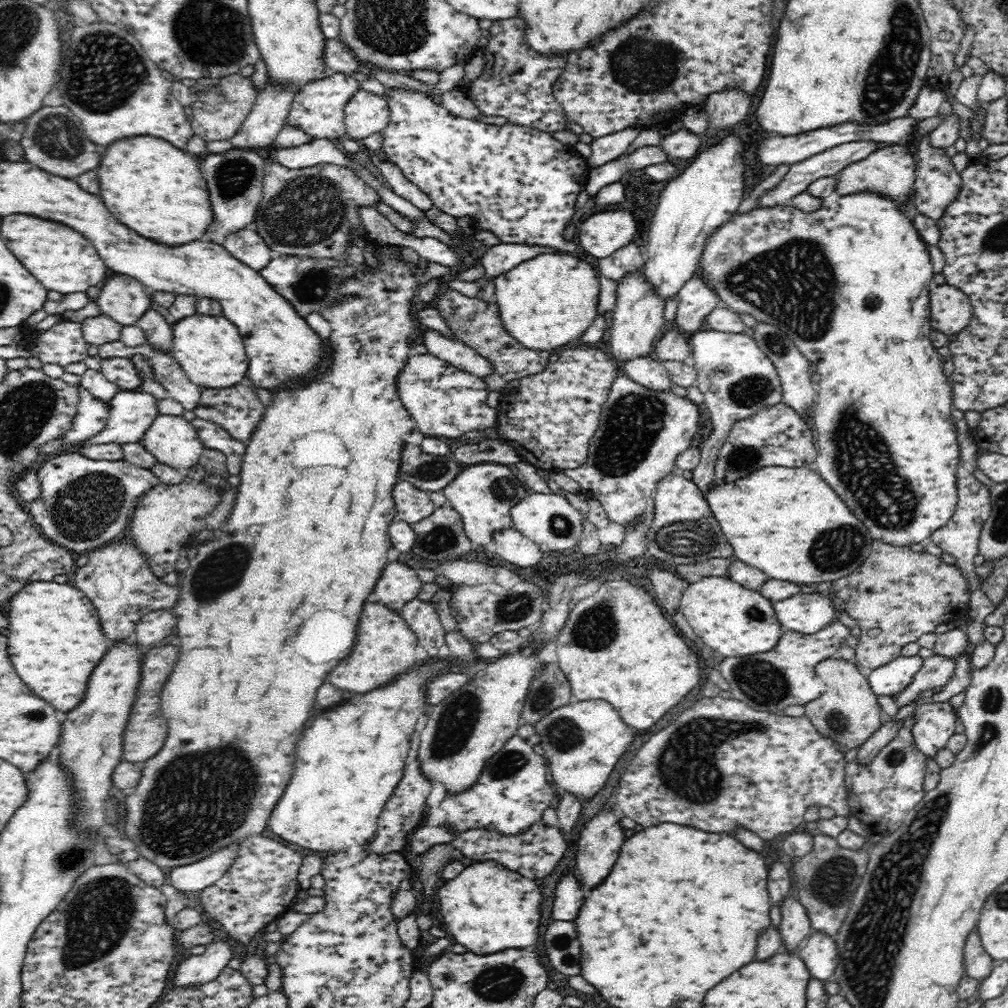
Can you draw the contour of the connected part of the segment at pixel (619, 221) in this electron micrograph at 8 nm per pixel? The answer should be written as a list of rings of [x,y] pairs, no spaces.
[[[616,209],[589,216],[581,224],[577,240],[588,254],[601,259],[632,243],[636,232],[636,219],[630,213]]]

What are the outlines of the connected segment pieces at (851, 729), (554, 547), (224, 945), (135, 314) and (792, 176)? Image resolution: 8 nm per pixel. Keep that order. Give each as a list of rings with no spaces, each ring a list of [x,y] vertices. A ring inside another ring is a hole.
[[[829,658],[815,666],[815,673],[827,689],[816,700],[805,706],[805,717],[816,727],[822,737],[836,743],[836,749],[846,753],[862,746],[884,724],[880,720],[880,705],[856,664],[844,659]]]
[[[530,492],[516,506],[512,507],[514,529],[538,544],[542,553],[570,550],[578,545],[584,532],[585,516],[576,510],[566,497],[556,493]]]
[[[227,939],[214,941],[206,945],[204,953],[183,960],[176,968],[174,986],[196,986],[216,980],[233,958],[232,946]]]
[[[111,272],[100,285],[100,293],[97,298],[97,305],[101,314],[110,316],[122,326],[135,325],[153,305],[153,295],[148,293],[145,286],[131,276]]]
[[[874,141],[847,142],[829,148],[824,152],[815,154],[810,158],[801,160],[802,162],[792,164],[792,166],[790,166],[790,171],[786,174],[786,176],[784,176],[784,180],[782,180],[776,188],[769,191],[759,199],[759,206],[776,206],[776,204],[784,205],[786,200],[790,200],[790,198],[794,198],[794,196],[802,192],[807,192],[808,186],[810,186],[814,181],[828,176],[835,176],[837,172],[844,170],[846,166],[850,166],[850,164],[864,160],[870,152],[874,152],[874,150],[878,149],[882,145],[884,144]]]

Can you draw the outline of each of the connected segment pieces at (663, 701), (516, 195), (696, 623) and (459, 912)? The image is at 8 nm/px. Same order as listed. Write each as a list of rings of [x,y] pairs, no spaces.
[[[618,580],[602,583],[598,592],[581,599],[569,612],[566,624],[557,634],[556,648],[559,669],[566,675],[574,701],[602,698],[610,702],[629,726],[646,730],[676,706],[700,680],[700,666],[696,654],[674,632],[664,618],[662,609],[646,590]]]
[[[386,87],[386,91],[384,98],[390,109],[390,120],[381,131],[380,149],[409,181],[428,193],[434,207],[456,218],[477,218],[477,228],[492,230],[500,243],[551,246],[557,252],[576,254],[576,244],[566,240],[562,232],[576,212],[574,202],[584,190],[591,167],[588,160],[576,155],[572,145],[562,144],[551,133],[531,126],[497,126],[456,116],[419,90]]]
[[[708,576],[689,584],[682,593],[679,609],[700,640],[715,651],[718,658],[740,658],[770,652],[784,634],[773,601],[758,591],[743,588],[728,577]]]
[[[494,861],[474,862],[452,880],[446,881],[437,892],[440,900],[440,914],[454,942],[466,947],[467,951],[486,956],[502,952],[509,948],[526,950],[537,944],[538,928],[540,928],[542,891],[534,879],[526,878],[504,865]]]

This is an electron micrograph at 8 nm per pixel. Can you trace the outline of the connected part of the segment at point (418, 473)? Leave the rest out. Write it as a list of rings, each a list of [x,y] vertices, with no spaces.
[[[405,444],[401,454],[399,480],[408,481],[416,488],[429,494],[446,488],[459,474],[463,465],[452,460],[452,468],[448,466],[450,458],[424,453],[420,446]]]

